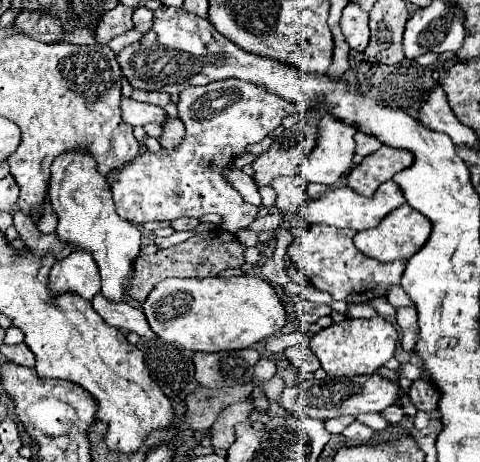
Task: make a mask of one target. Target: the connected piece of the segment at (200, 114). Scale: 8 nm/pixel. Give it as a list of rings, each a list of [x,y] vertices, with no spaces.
[[[225,79],[185,89],[179,95],[177,111],[185,125],[185,139],[171,151],[145,151],[117,171],[111,183],[115,211],[135,225],[217,213],[223,217],[221,227],[229,233],[237,233],[253,223],[259,207],[243,201],[241,193],[225,181],[223,169],[237,155],[247,151],[249,145],[265,139],[281,125],[283,117],[295,113],[297,107],[253,83]]]

